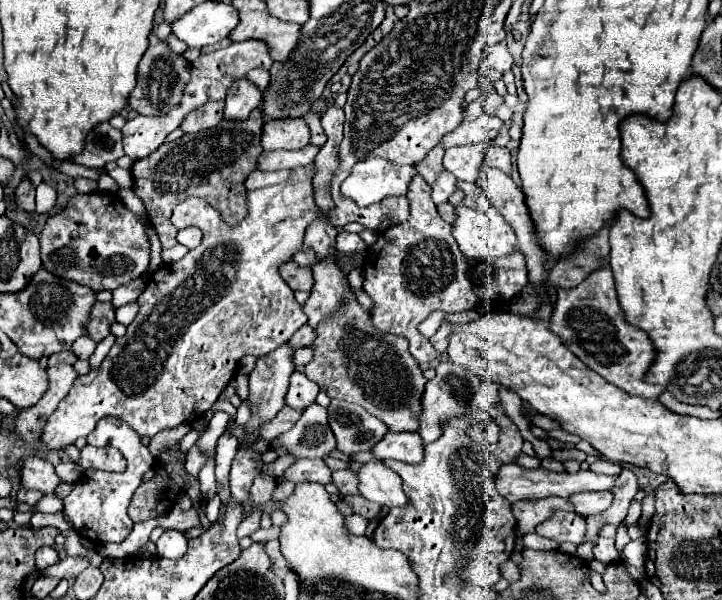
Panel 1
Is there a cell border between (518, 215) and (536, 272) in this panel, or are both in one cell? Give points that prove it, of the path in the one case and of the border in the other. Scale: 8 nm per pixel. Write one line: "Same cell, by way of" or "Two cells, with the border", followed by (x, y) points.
Same cell, by way of (525, 244)

